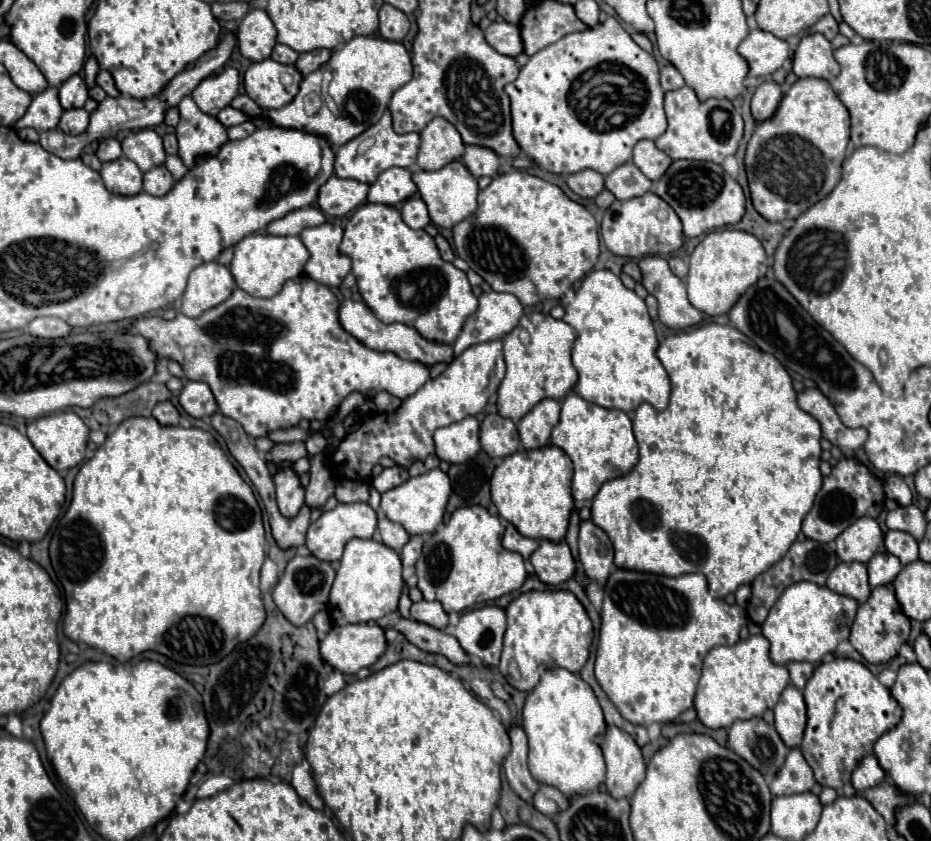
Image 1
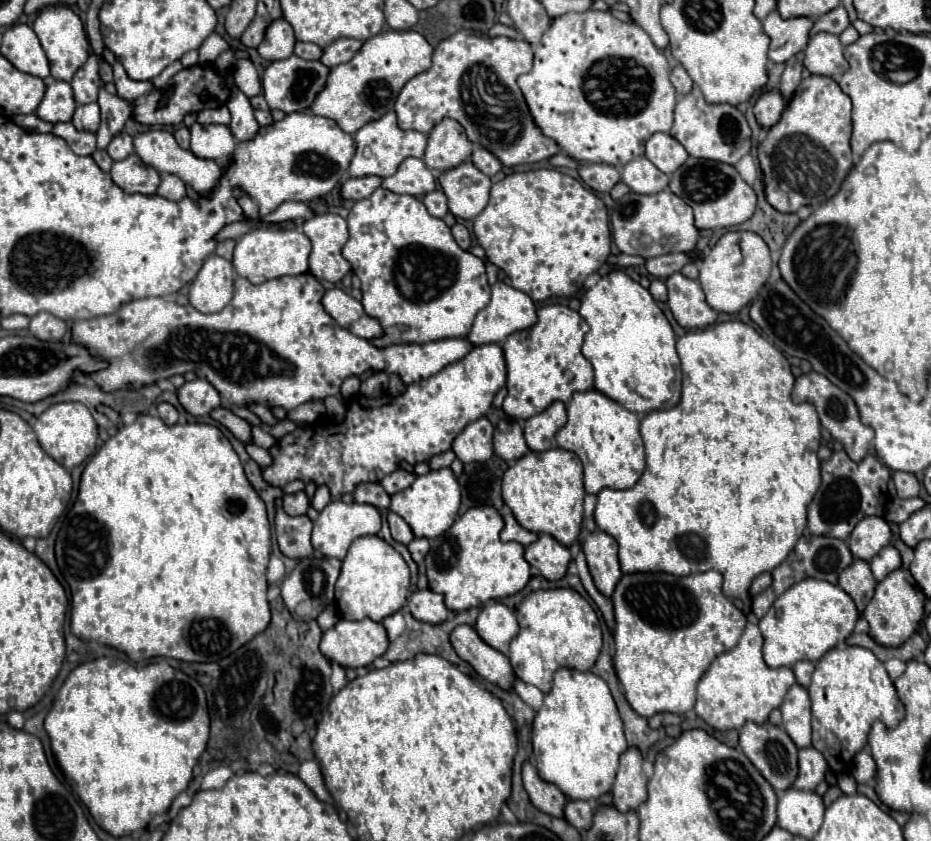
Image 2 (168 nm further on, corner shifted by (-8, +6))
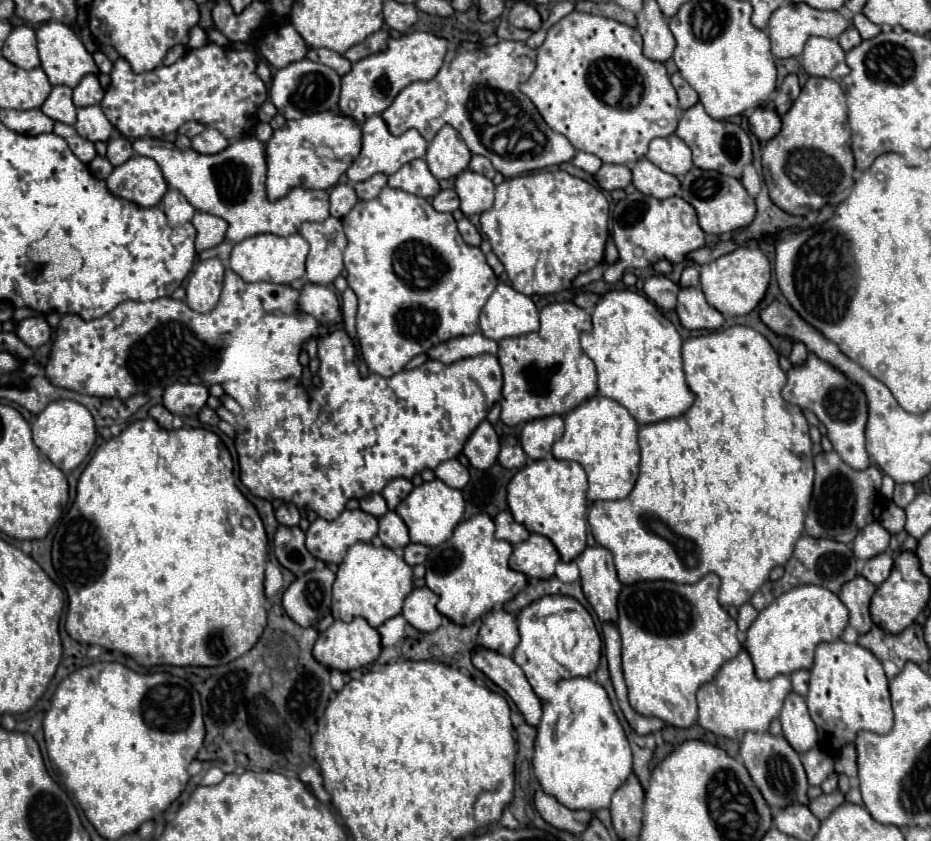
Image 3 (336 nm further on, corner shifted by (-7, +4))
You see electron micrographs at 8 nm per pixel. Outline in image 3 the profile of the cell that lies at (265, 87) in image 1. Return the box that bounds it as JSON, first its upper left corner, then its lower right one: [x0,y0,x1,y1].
[269,58,341,120]

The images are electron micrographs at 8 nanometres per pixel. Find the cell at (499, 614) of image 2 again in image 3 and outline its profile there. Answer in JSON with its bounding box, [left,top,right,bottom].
[479,608,519,656]

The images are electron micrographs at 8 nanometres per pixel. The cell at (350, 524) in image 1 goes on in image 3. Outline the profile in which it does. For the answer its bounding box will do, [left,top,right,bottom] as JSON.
[307,510,377,564]

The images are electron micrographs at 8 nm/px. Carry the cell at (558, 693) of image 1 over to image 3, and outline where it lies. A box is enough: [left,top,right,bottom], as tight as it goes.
[533,678,633,812]

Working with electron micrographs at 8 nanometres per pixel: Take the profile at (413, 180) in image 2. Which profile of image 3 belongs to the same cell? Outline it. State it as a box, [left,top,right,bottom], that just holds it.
[389,160,439,198]

